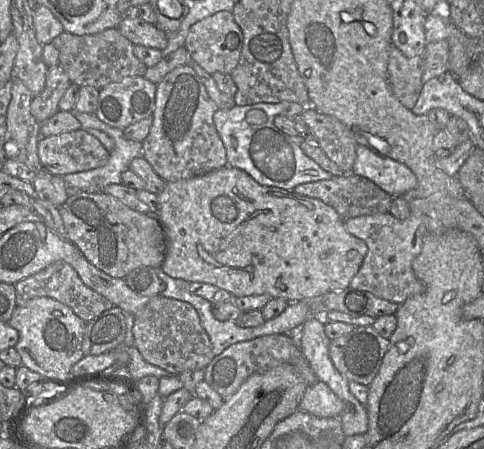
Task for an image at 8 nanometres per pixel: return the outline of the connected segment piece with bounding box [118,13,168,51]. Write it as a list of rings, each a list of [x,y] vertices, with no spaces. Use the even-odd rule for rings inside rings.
[[[135,13],[123,16],[118,29],[134,45],[142,45],[161,51],[168,46],[167,34],[156,25],[144,21]]]

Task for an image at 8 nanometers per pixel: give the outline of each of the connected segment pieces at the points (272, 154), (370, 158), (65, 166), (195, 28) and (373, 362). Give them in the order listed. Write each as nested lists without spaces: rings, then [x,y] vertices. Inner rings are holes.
[[[279,102],[236,105],[228,110],[218,109],[213,116],[213,122],[226,149],[227,165],[245,171],[260,185],[285,190],[293,190],[297,185],[307,182],[331,179],[333,175],[309,158],[295,138],[283,133],[274,124],[277,115],[294,119],[306,108],[306,105],[296,102]],[[253,109],[262,110],[266,114],[267,120],[264,124],[251,125],[247,122],[247,113]]]
[[[358,145],[352,173],[364,176],[393,197],[417,187],[416,175],[405,164]]]
[[[83,128],[41,137],[37,152],[43,169],[62,177],[102,167],[110,158],[102,143]]]
[[[219,11],[194,23],[187,35],[185,47],[193,61],[209,74],[232,74],[239,63],[243,48],[243,32],[232,12]]]
[[[372,325],[356,326],[349,334],[330,341],[329,356],[335,368],[348,381],[369,386],[380,368],[389,345],[389,339],[382,337]]]

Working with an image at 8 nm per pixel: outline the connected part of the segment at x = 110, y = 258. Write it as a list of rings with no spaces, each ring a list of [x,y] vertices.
[[[79,192],[59,207],[67,238],[96,268],[114,278],[124,278],[140,267],[161,268],[166,238],[159,220],[132,210],[106,193]]]

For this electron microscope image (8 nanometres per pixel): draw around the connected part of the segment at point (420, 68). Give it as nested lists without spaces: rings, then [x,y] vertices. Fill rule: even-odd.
[[[447,40],[427,43],[423,52],[413,58],[405,57],[391,45],[388,74],[391,89],[399,102],[412,110],[424,84],[448,71]]]

